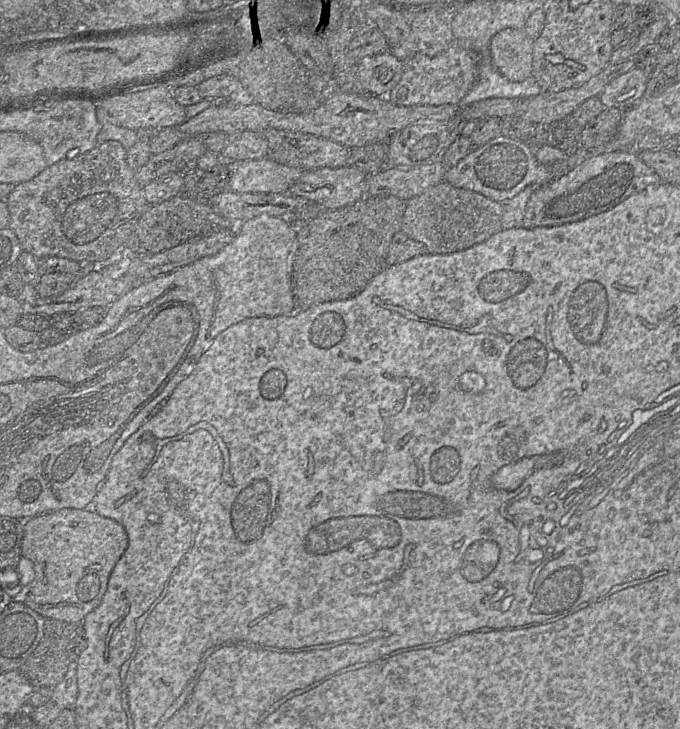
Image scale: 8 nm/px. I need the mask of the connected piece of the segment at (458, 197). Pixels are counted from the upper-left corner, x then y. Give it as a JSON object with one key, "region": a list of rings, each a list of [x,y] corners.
{"region":[[[441,181],[407,200],[401,231],[409,238],[425,244],[428,253],[452,253],[481,243],[502,230],[501,218],[500,202]]]}

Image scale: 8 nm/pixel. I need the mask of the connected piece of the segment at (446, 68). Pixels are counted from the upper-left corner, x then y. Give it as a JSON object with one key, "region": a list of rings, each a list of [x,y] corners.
{"region":[[[456,39],[448,49],[433,57],[417,52],[410,59],[402,62],[404,68],[401,80],[386,96],[397,105],[458,105],[477,77],[477,65],[474,58],[457,44]]]}

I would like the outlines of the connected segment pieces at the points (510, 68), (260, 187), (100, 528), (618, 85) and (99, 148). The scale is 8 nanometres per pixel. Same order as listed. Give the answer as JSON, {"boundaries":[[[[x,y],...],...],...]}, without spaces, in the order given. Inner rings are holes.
{"boundaries":[[[[505,28],[490,42],[493,65],[508,80],[522,82],[532,73],[533,40],[524,29]]],[[[269,157],[225,161],[228,163],[227,190],[238,193],[288,193],[304,170],[280,164]]],[[[63,508],[29,518],[23,522],[21,556],[32,562],[34,578],[22,587],[13,600],[44,618],[81,624],[85,616],[100,605],[110,574],[127,547],[128,536],[123,526],[86,509]]],[[[633,68],[613,79],[600,93],[599,98],[605,108],[626,111],[646,95],[647,81],[643,70]]],[[[115,140],[97,144],[96,147],[90,151],[78,155],[75,158],[62,159],[51,166],[47,166],[31,180],[16,184],[15,188],[5,200],[10,214],[10,223],[8,227],[16,234],[23,251],[31,253],[37,259],[51,256],[68,258],[85,266],[89,266],[90,269],[95,269],[108,260],[116,260],[121,253],[125,253],[125,243],[127,239],[135,229],[139,218],[149,206],[144,195],[144,189],[135,177],[135,170],[127,163],[126,149],[120,142]]]]}

